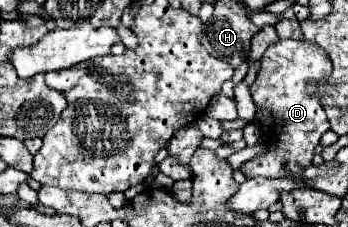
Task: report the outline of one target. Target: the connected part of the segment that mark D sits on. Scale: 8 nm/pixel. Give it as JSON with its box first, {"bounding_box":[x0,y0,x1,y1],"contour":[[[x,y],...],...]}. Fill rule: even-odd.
{"bounding_box":[241,41,331,177],"contour":[[[277,41],[261,57],[261,69],[251,85],[251,97],[257,107],[271,113],[273,123],[267,131],[267,149],[255,159],[241,165],[245,177],[301,177],[303,169],[311,165],[315,147],[325,131],[329,131],[329,121],[321,99],[325,97],[327,77],[331,73],[331,61],[313,45],[311,41]],[[315,83],[317,91],[311,95],[307,87]]]}

